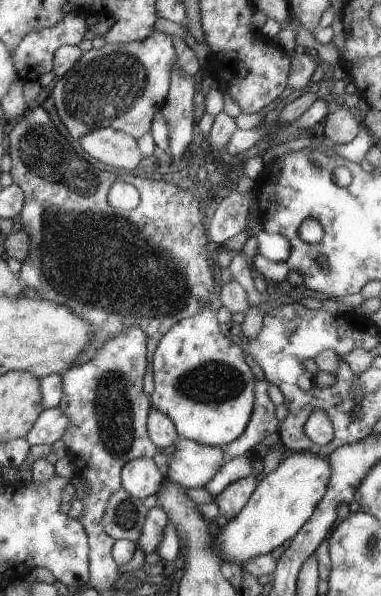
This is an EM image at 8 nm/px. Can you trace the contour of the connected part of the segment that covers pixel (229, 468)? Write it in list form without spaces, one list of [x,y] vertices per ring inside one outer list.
[[[249,455],[236,456],[224,461],[212,479],[205,483],[205,488],[216,497],[229,483],[250,474],[259,476],[258,466],[253,464]]]

